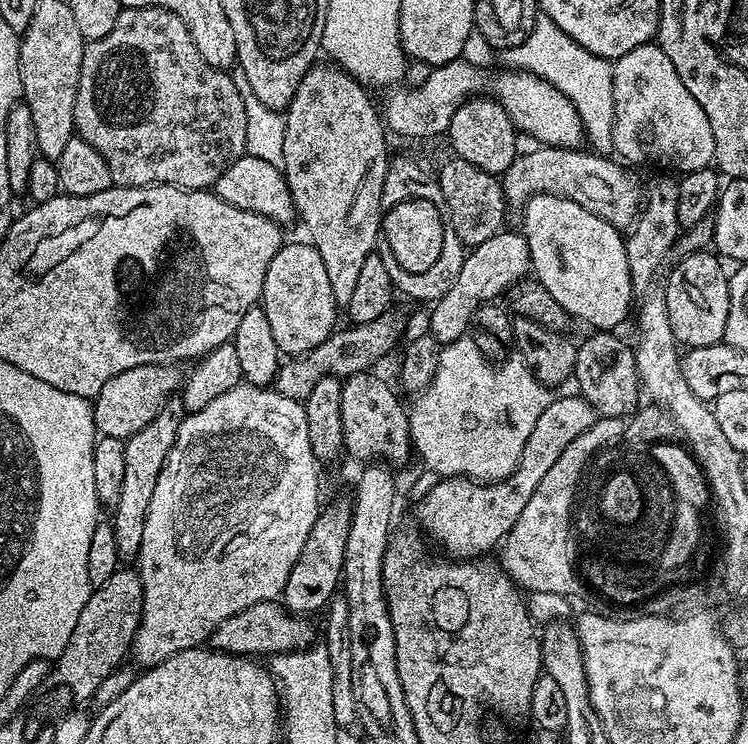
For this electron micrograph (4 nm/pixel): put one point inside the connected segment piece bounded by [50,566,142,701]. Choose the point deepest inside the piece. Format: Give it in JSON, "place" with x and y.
{"place":[104,633]}

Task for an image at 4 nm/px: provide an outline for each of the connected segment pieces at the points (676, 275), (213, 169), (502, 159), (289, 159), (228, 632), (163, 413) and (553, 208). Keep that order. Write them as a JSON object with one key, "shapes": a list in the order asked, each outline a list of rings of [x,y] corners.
{"shapes":[[[[701,250],[679,257],[668,276],[668,285],[662,288],[670,330],[674,330],[677,345],[685,349],[705,348],[724,339],[726,314],[730,314],[730,276],[727,271],[724,273],[721,257],[709,252]]],[[[121,8],[118,22],[114,22],[114,30],[106,34],[106,38],[98,38],[85,43],[82,54],[80,77],[77,82],[76,101],[74,102],[75,135],[80,136],[110,166],[113,185],[122,188],[145,188],[148,184],[172,184],[176,188],[189,190],[208,190],[215,185],[216,179],[240,156],[246,152],[246,106],[242,106],[242,97],[234,87],[231,75],[223,68],[210,66],[202,54],[198,54],[198,46],[194,46],[194,38],[190,38],[190,30],[170,10],[161,8]]],[[[487,94],[470,97],[458,110],[454,110],[454,118],[450,118],[450,126],[446,140],[452,143],[452,152],[466,162],[474,162],[478,170],[486,170],[492,176],[499,177],[516,161],[518,129],[512,124],[510,114],[502,110],[502,106]]],[[[317,62],[309,68],[308,73],[302,78],[302,82],[298,82],[298,90],[294,94],[292,101],[288,103],[286,111],[283,113],[284,125],[286,126],[286,142],[282,142],[282,158],[284,159],[284,167],[282,169],[288,189],[292,195],[292,206],[298,220],[308,227],[310,235],[310,243],[316,247],[318,254],[322,254],[322,263],[326,266],[326,274],[330,278],[330,290],[334,294],[334,302],[337,309],[347,309],[350,297],[354,294],[354,289],[358,283],[358,277],[362,270],[362,262],[366,262],[368,256],[373,255],[374,249],[377,247],[380,238],[380,225],[385,223],[386,209],[382,204],[382,194],[386,186],[386,174],[388,173],[388,165],[390,163],[390,155],[388,156],[388,140],[386,135],[386,125],[382,119],[382,112],[379,107],[372,105],[372,100],[368,97],[369,89],[361,84],[359,80],[355,80],[351,74],[344,71],[339,64],[335,62]]],[[[267,600],[258,602],[238,614],[234,618],[226,618],[222,626],[218,626],[212,631],[210,644],[217,652],[226,652],[233,656],[242,656],[245,658],[256,658],[258,654],[266,656],[298,651],[307,648],[313,643],[311,619],[303,615],[289,612],[283,603],[276,600]]],[[[173,394],[162,406],[162,410],[158,410],[158,414],[154,414],[154,418],[150,418],[142,430],[138,430],[138,434],[129,436],[124,441],[126,471],[122,481],[122,494],[110,517],[114,542],[118,542],[121,557],[139,557],[142,530],[146,527],[146,510],[150,510],[150,498],[154,498],[154,485],[158,483],[158,474],[162,474],[170,446],[174,446],[174,438],[178,438],[178,426],[182,426],[185,415],[184,403],[180,401],[179,395]]],[[[538,194],[532,196],[522,206],[524,212],[524,228],[522,234],[528,243],[531,271],[536,283],[542,285],[566,310],[573,321],[581,320],[589,324],[592,330],[616,330],[628,316],[628,307],[632,304],[634,293],[630,278],[630,262],[626,262],[626,246],[621,229],[610,222],[598,218],[598,214],[590,214],[590,210],[578,206],[578,202],[570,202],[570,198],[562,198],[554,194]]]]}

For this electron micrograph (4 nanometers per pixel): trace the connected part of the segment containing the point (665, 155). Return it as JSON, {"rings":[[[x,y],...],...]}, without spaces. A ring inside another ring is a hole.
{"rings":[[[649,42],[643,44],[640,47],[635,47],[634,50],[628,51],[622,56],[622,58],[616,60],[613,63],[613,74],[614,78],[614,130],[612,131],[612,147],[613,151],[625,162],[632,166],[636,164],[646,164],[648,162],[652,164],[662,164],[670,168],[678,170],[679,173],[693,172],[694,170],[704,169],[709,167],[714,161],[714,132],[710,127],[710,120],[702,111],[702,106],[698,96],[692,94],[692,88],[682,82],[682,78],[678,75],[678,70],[675,70],[674,64],[667,57],[665,52],[661,50],[657,43]]]}

